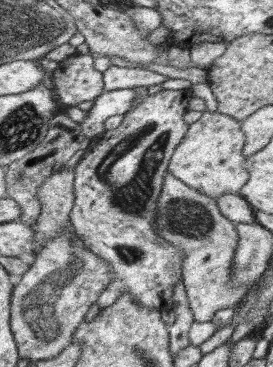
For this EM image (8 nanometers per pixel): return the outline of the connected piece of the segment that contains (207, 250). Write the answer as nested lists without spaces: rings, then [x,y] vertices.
[[[167,173],[157,200],[155,231],[183,254],[181,274],[190,310],[196,322],[208,322],[215,312],[232,308],[244,296],[250,295],[252,282],[235,286],[231,282],[231,264],[235,258],[239,234],[235,224],[222,216],[217,200],[190,188]]]

